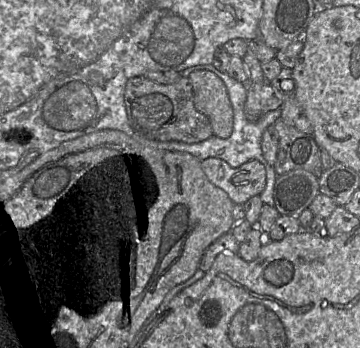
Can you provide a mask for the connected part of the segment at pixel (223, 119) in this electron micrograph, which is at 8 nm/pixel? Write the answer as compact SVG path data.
M213 72L190 74L195 107L209 119L213 135L228 138L233 131L233 109L225 83Z

